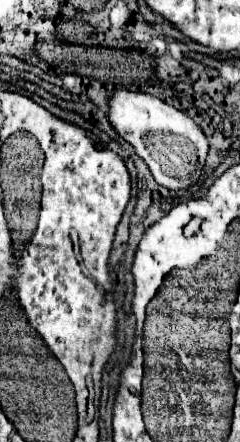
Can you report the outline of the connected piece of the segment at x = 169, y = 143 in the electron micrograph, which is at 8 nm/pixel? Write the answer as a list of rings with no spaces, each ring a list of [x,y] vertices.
[[[122,88],[110,96],[106,118],[114,126],[118,136],[124,138],[148,164],[158,184],[168,190],[186,190],[198,182],[208,154],[208,140],[200,126],[194,124],[194,120],[184,112],[168,106],[152,94]]]

